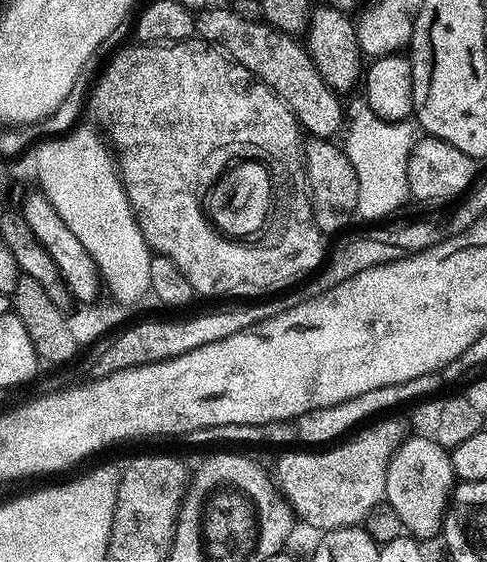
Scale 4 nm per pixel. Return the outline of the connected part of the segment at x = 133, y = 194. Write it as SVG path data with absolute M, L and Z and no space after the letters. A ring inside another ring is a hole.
M199 38L136 42L133 45L133 48L122 49L105 66L104 73L97 78L96 85L92 88L88 108L102 132L104 127L103 135L110 141L120 182L124 185L124 195L136 213L136 222L149 249L155 255L168 256L170 262L174 262L174 266L178 266L178 270L190 278L193 293L199 295L201 292L204 296L268 298L288 290L283 288L288 288L291 284L299 285L305 277L321 267L316 256L300 256L300 252L288 253L287 248L251 252L236 245L225 244L214 230L206 226L205 219L198 211L198 198L194 198L194 190L198 190L196 167L205 154L212 152L213 143L217 139L216 132L224 131L224 134L228 134L231 128L240 128L241 141L257 140L259 145L266 146L271 155L291 159L296 155L302 140L302 129L296 122L295 114L284 105L284 101L276 97L272 89L267 88L250 74L250 70L237 64L217 45L205 44ZM252 127L264 128L264 134L258 135Z

